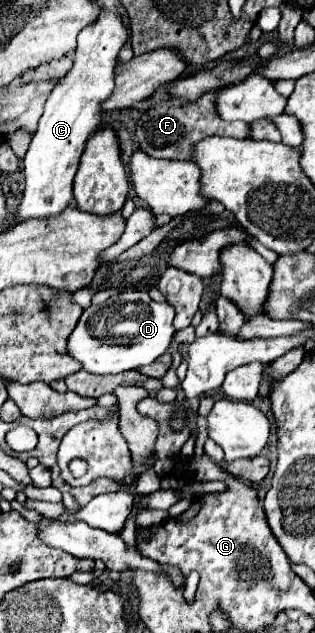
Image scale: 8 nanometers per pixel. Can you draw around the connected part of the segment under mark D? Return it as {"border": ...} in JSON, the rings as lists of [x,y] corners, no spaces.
{"border":[[[141,290],[123,292],[119,296],[109,298],[107,304],[89,306],[83,312],[77,328],[73,330],[73,334],[67,342],[69,356],[79,360],[83,364],[83,368],[93,374],[119,374],[119,372],[127,372],[127,370],[137,370],[139,366],[155,362],[163,354],[171,354],[171,340],[177,332],[173,328],[173,316],[175,316],[175,310],[171,304],[153,302],[147,292],[141,292]]]}

